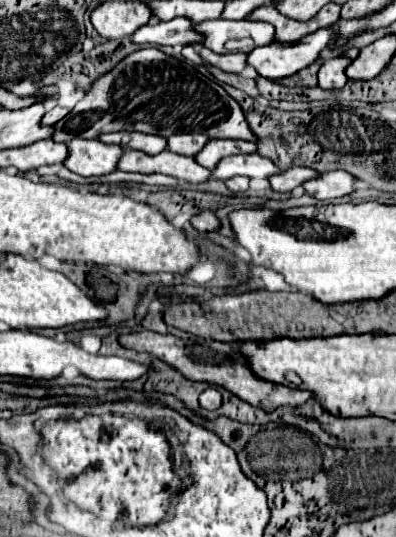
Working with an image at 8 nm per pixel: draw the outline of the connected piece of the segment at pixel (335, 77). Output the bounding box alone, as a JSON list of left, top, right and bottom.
[319,57,351,89]

